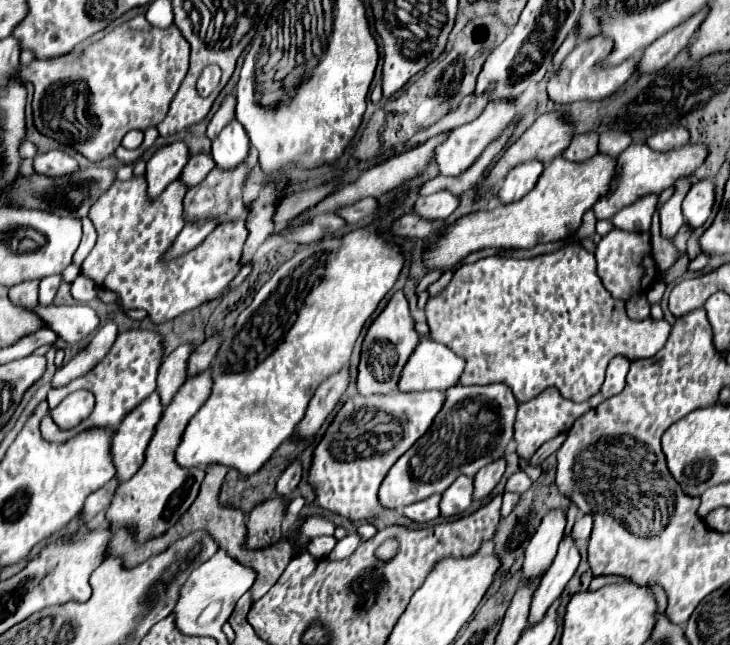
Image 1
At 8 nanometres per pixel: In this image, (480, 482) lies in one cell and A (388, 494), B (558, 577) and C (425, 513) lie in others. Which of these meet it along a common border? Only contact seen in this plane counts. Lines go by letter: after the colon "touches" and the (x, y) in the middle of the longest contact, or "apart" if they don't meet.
A: touches (487, 464)
B: apart
C: apart

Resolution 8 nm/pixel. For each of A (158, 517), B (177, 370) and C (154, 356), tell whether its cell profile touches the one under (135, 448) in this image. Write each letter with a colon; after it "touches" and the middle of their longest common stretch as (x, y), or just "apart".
A: touches (147, 447)
B: touches (160, 398)
C: touches (135, 408)

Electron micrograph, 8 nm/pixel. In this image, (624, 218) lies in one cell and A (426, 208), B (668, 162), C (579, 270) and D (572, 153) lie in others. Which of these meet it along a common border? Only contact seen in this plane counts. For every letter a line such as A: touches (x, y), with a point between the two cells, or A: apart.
A: apart
B: touches (634, 203)
C: apart
D: apart

